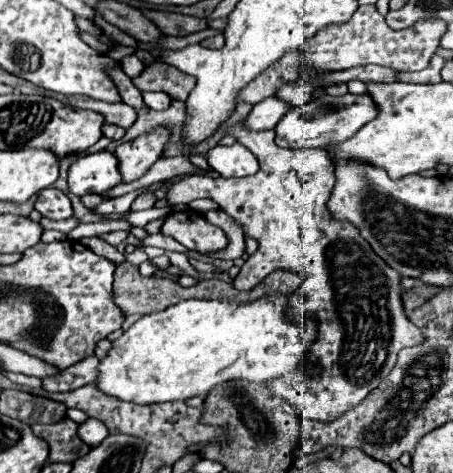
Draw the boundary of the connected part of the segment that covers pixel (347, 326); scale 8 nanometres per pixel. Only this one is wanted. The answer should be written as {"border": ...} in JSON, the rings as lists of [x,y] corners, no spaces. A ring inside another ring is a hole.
{"border":[[[245,119],[235,123],[229,135],[255,153],[261,169],[251,177],[241,178],[190,175],[169,189],[167,201],[177,205],[209,197],[243,225],[245,235],[259,241],[259,249],[245,261],[239,275],[233,279],[237,289],[253,289],[275,269],[289,269],[305,275],[303,285],[291,297],[287,313],[297,323],[305,317],[315,317],[319,321],[317,341],[295,371],[261,384],[267,385],[275,397],[281,397],[297,411],[298,447],[302,417],[333,421],[333,417],[361,403],[371,389],[389,375],[399,349],[421,343],[421,331],[403,311],[401,275],[373,253],[371,245],[353,223],[331,215],[327,207],[335,185],[331,151],[323,147],[283,149],[275,143],[273,129],[251,131]],[[307,363],[319,363],[323,371],[315,377],[307,377],[304,374],[309,373],[305,367]]]}

